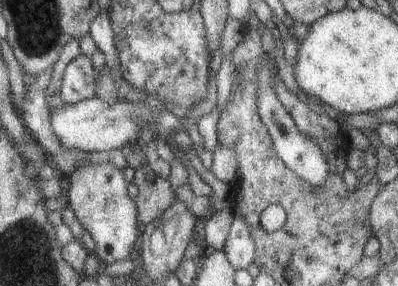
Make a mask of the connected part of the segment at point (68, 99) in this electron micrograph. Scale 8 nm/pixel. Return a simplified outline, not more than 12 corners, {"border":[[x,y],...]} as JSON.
{"border":[[91,56],[67,65],[67,105],[96,96]]}

